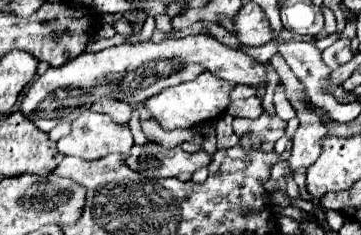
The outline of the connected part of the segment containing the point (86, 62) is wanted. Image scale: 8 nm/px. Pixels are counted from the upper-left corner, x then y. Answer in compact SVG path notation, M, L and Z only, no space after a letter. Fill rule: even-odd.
M192 35L184 39L164 39L158 43L124 43L98 53L82 53L60 67L48 69L40 79L32 81L20 109L36 123L36 127L48 133L58 123L74 121L78 115L88 111L98 97L108 95L116 101L138 105L168 87L194 81L206 69L230 83L244 83L256 89L266 85L264 65L254 63L246 53L226 47L208 35Z

